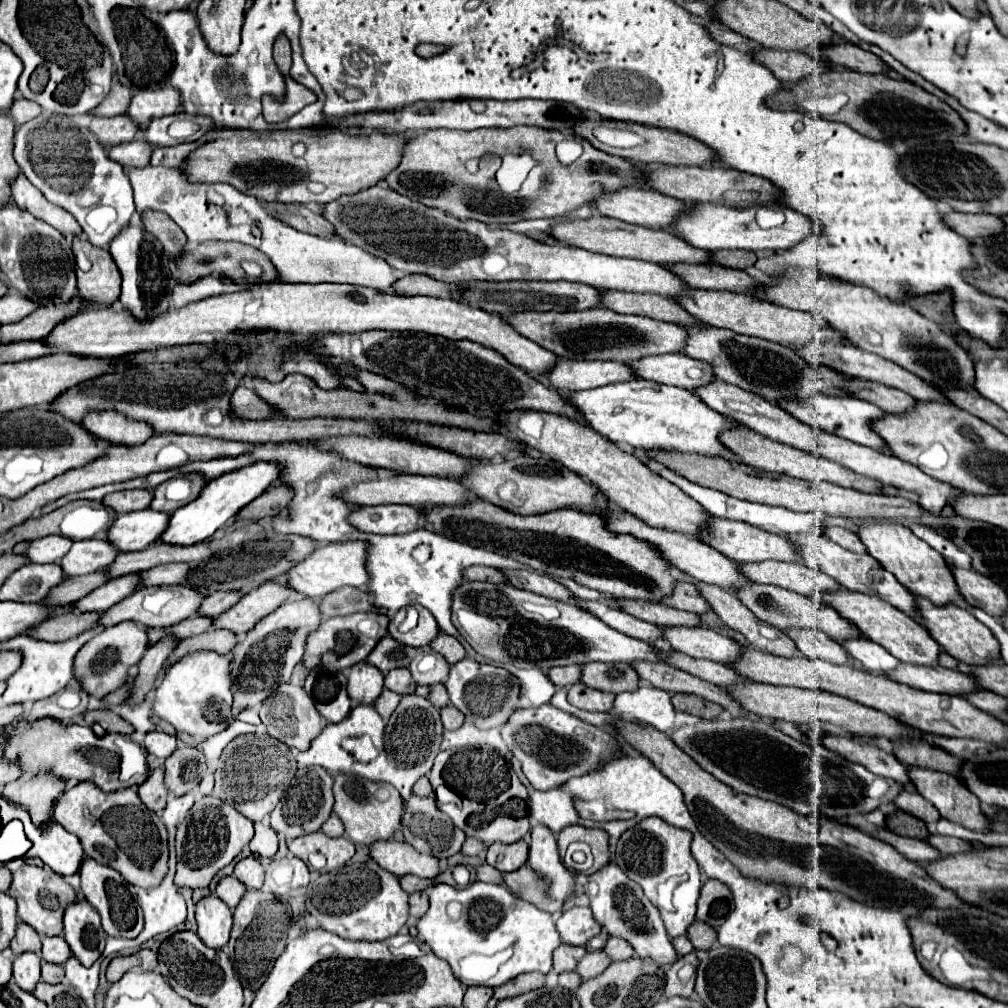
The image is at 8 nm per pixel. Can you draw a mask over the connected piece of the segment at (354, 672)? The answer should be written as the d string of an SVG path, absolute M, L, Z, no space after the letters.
M360 662L348 670L348 696L356 704L374 704L384 690L384 674L368 664Z

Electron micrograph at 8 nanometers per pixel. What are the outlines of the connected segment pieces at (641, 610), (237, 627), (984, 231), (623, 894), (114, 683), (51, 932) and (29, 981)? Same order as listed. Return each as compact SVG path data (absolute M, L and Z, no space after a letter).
M620 600L622 610L628 612L630 616L636 616L640 620L652 622L656 626L686 626L686 628L698 628L702 626L702 620L694 612L684 612L676 610L664 604L644 604L644 602L628 602Z
M264 582L256 590L250 590L238 604L216 618L216 628L228 628L232 632L246 634L264 616L274 612L286 600L298 600L302 594L288 588L286 582Z
M950 212L944 216L946 224L952 226L956 232L960 232L966 238L988 238L1002 234L1006 230L1006 224L998 216L968 216L960 212Z
M608 864L596 874L588 876L588 898L590 898L590 908L594 912L594 920L602 928L606 928L610 936L626 940L634 948L636 956L640 956L642 960L646 958L652 960L658 968L666 968L676 962L678 954L668 938L658 908L644 896L642 888L636 882L624 876L624 872L618 866Z
M120 622L108 626L90 642L86 642L76 654L74 678L84 688L84 692L88 692L90 698L102 700L116 688L122 688L124 682L128 682L128 668L136 666L142 660L144 652L148 650L148 644L148 628L142 628L136 622Z
M24 864L20 870L14 872L14 882L8 890L8 894L16 900L18 904L18 916L22 922L30 924L40 936L56 936L62 932L62 912L64 908L76 900L76 890L62 880L56 872L48 872L46 868L40 866L30 866Z
M22 952L20 956L16 956L12 976L22 990L32 992L40 982L40 956L36 952Z

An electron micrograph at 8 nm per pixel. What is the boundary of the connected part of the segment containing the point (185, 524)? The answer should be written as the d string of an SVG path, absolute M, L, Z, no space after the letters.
M260 460L260 462L254 462L250 466L238 468L236 472L222 474L216 480L210 480L204 486L204 492L200 492L200 496L196 500L192 500L190 504L186 504L184 508L176 510L170 516L170 522L162 534L162 540L168 544L190 546L190 544L196 544L196 542L210 538L220 526L224 526L232 518L236 518L244 506L248 506L262 492L266 492L276 480L280 480L280 474L282 474L282 466L278 462Z

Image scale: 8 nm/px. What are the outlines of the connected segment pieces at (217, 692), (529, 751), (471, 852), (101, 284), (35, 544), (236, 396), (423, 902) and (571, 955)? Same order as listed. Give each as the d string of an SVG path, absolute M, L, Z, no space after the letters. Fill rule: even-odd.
M198 650L176 664L170 664L160 686L154 692L152 712L170 722L176 732L186 732L194 738L208 738L222 732L232 720L232 658L214 650ZM196 714L202 718L196 718Z
M552 704L528 710L516 710L508 724L502 726L502 738L510 752L520 760L528 782L536 790L550 790L572 776L582 776L614 754L618 742L608 732L582 722L580 718L554 708Z
M466 838L464 846L462 846L462 854L464 854L464 856L478 856L484 848L486 848L486 846L484 846L480 840L476 840L476 838Z
M78 240L82 252L90 260L90 270L82 272L80 268L76 270L78 276L78 294L84 302L90 304L104 304L112 306L120 298L120 272L110 256L108 250L92 248L88 240Z
M44 536L38 540L32 540L30 548L24 552L30 562L38 562L38 564L48 564L48 562L60 562L66 554L68 548L72 548L72 540L64 538L64 536Z
M238 386L232 394L232 408L238 416L244 416L244 420L266 420L272 416L278 416L278 412L272 412L268 404L264 404L250 388Z
M426 892L410 894L410 916L422 918L426 912L428 912L428 894Z
M560 944L554 952L554 972L562 974L562 972L570 972L576 968L578 960L586 954L586 948L582 946L568 946L568 944Z

